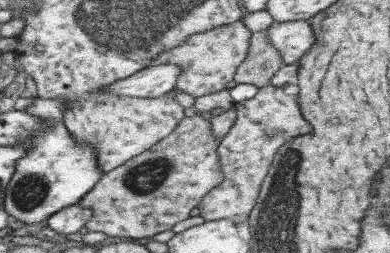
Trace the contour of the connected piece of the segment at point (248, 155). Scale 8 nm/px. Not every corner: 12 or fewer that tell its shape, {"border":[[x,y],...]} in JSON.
{"border":[[298,97],[234,103],[206,221],[248,220],[278,149],[312,132]]}

